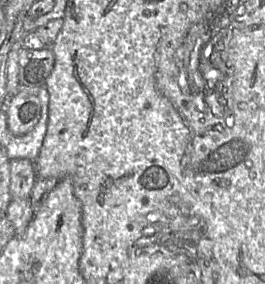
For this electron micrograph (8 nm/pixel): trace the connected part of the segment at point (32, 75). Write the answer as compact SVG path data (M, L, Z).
M48 47L43 49L21 48L18 54L19 83L28 87L44 86L54 67L54 60L54 53Z

